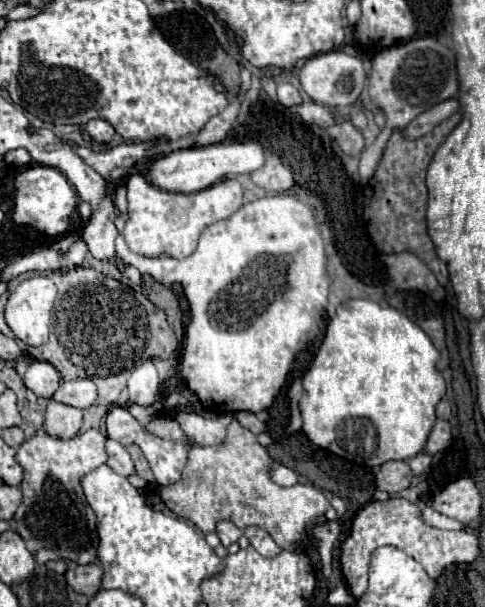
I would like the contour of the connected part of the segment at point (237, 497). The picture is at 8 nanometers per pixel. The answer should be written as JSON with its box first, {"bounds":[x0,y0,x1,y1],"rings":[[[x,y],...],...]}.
{"bounds":[137,420,331,552],"rings":[[[233,420],[223,444],[189,448],[187,466],[177,484],[159,486],[141,462],[137,464],[137,474],[159,490],[161,500],[171,512],[191,520],[203,534],[215,532],[221,520],[229,520],[241,530],[259,526],[271,534],[281,550],[297,552],[307,538],[307,530],[323,522],[323,514],[331,504],[323,492],[311,484],[295,484],[293,488],[273,484],[269,478],[269,464],[271,456],[257,442],[257,436]]]}

